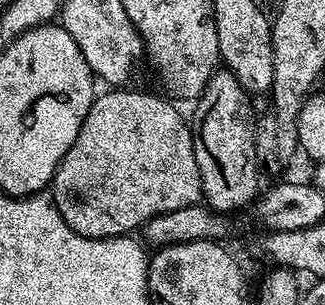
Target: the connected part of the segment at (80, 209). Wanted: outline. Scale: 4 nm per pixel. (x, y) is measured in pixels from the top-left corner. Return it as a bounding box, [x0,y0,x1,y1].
[51,88,202,238]

